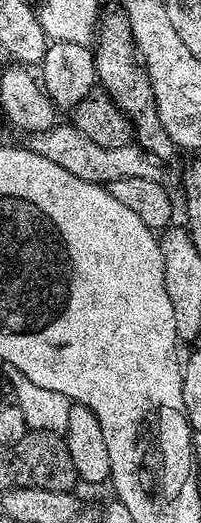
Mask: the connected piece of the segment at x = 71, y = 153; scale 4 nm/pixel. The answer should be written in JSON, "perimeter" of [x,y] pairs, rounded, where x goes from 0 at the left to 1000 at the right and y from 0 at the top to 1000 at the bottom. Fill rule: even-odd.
{"perimeter":[[[274,235],[239,250],[144,256],[139,281],[179,296],[219,296],[219,304],[259,304],[259,312],[318,319],[378,342],[453,346],[483,354],[537,356],[547,348],[627,342],[642,337],[706,337],[716,342],[791,344],[791,310],[751,300],[721,285],[652,273],[617,281],[498,281],[498,273],[458,273],[438,258],[418,258],[363,235]]]}

